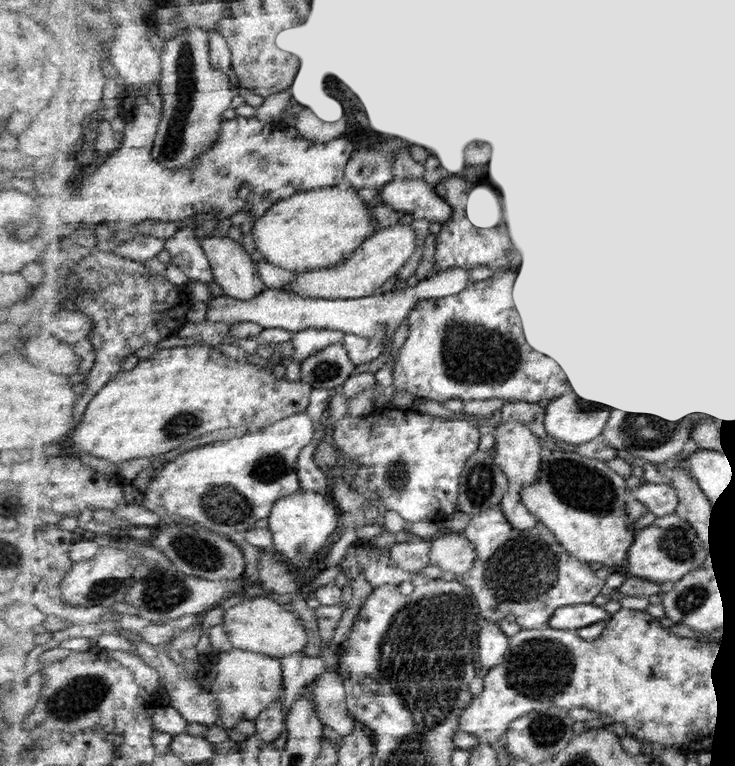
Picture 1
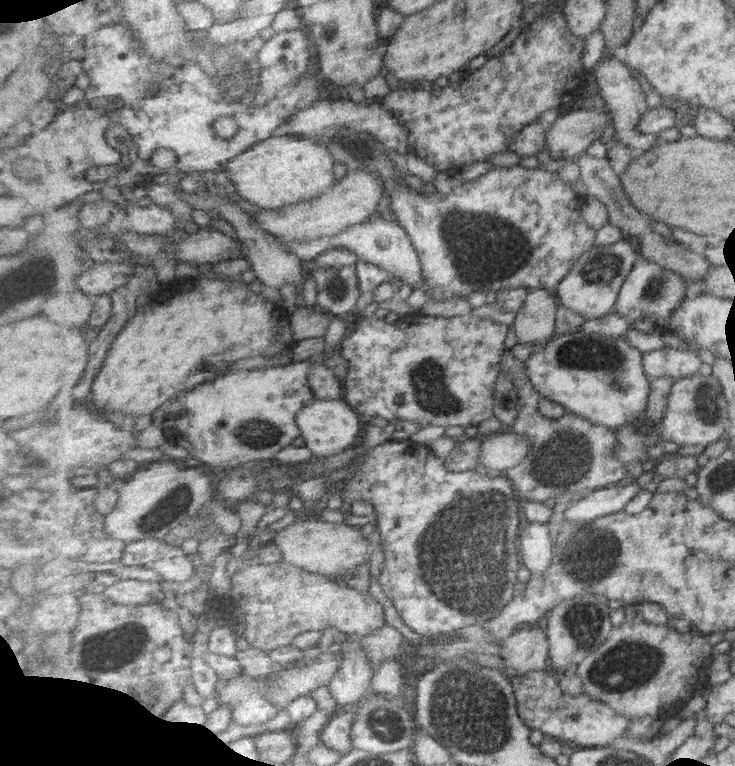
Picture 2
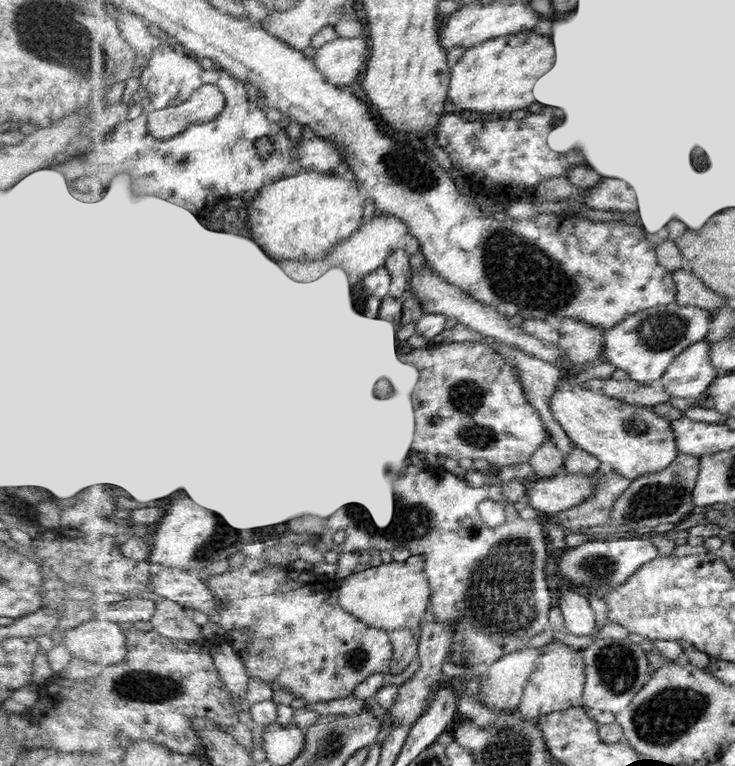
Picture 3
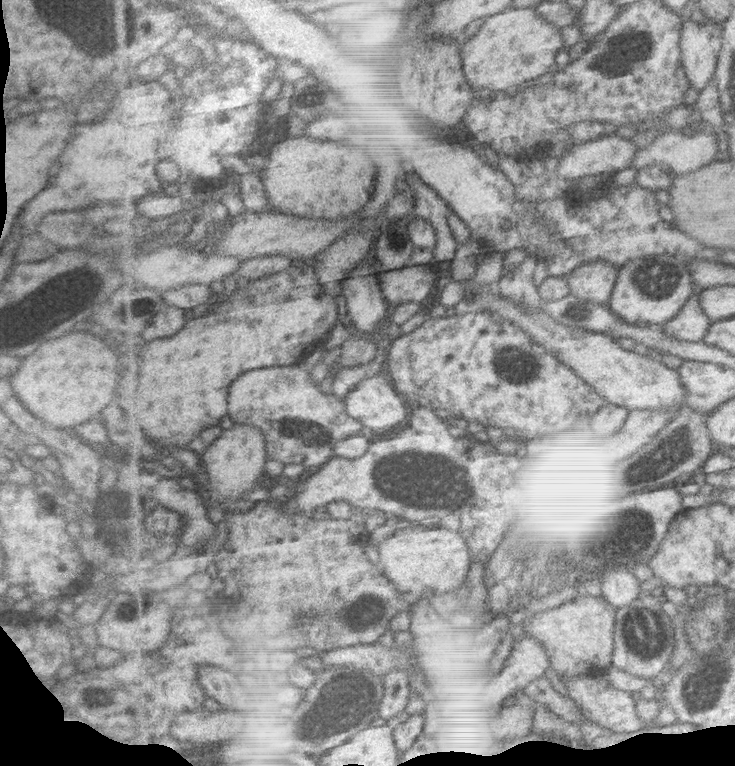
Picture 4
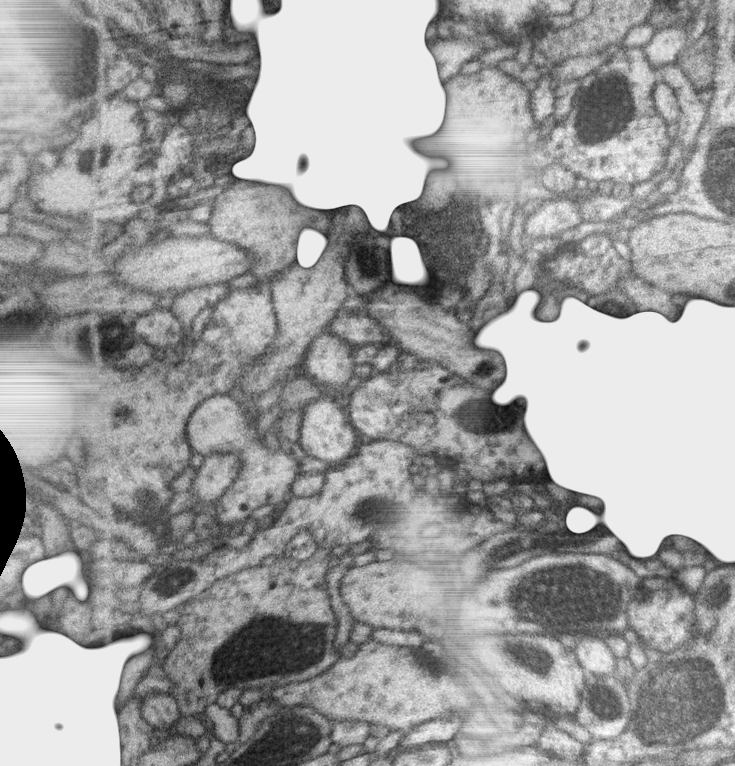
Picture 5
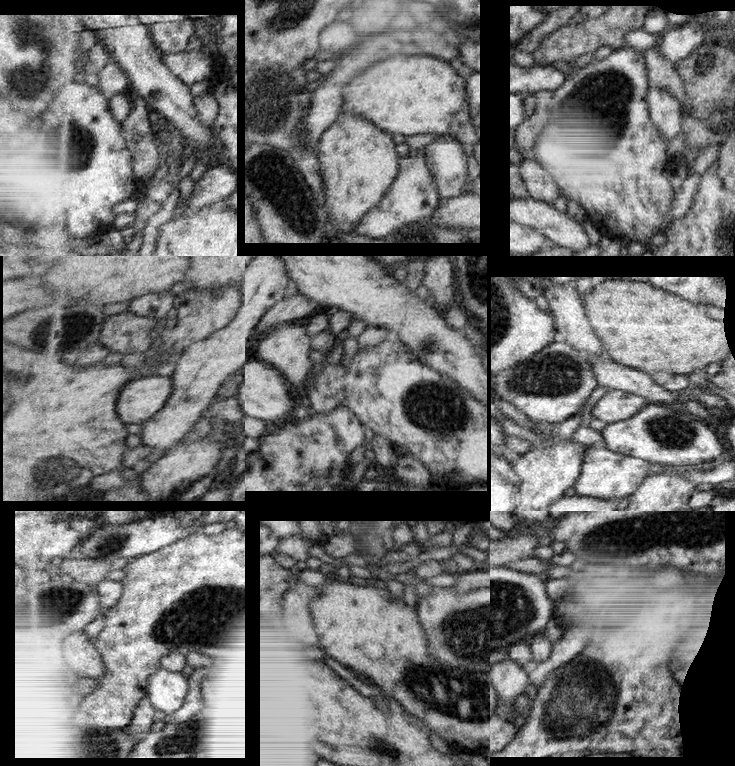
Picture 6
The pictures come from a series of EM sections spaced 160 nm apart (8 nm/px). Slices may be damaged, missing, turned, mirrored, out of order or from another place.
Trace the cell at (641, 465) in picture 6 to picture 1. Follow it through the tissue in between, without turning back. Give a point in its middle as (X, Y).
(662, 500)

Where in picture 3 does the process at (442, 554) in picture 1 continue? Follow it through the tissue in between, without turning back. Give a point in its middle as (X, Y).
(548, 497)

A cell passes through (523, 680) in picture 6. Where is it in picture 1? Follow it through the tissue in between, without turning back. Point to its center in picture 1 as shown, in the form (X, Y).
(493, 645)

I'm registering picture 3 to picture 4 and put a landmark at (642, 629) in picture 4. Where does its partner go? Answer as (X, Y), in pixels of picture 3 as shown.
(608, 667)

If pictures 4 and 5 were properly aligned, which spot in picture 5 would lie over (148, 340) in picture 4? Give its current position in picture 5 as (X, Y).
(114, 368)

